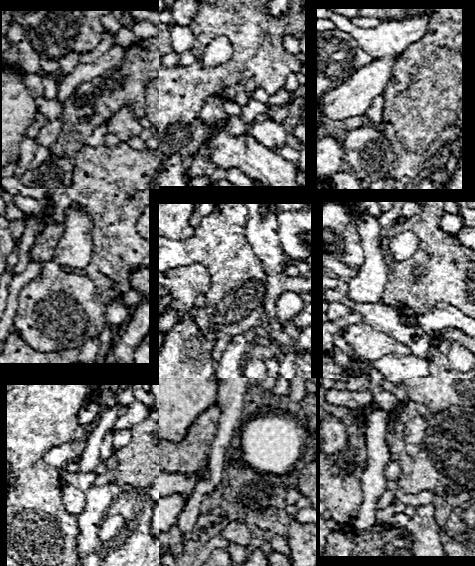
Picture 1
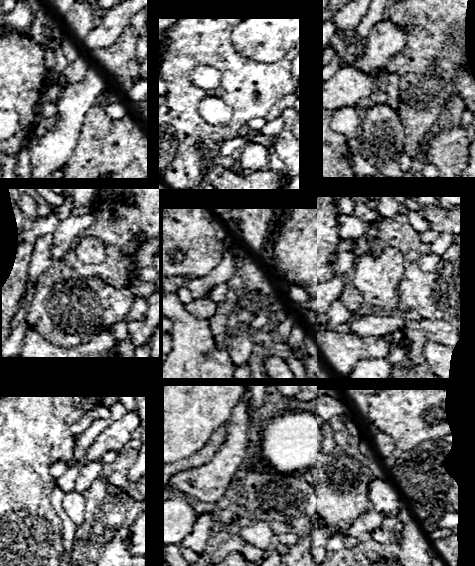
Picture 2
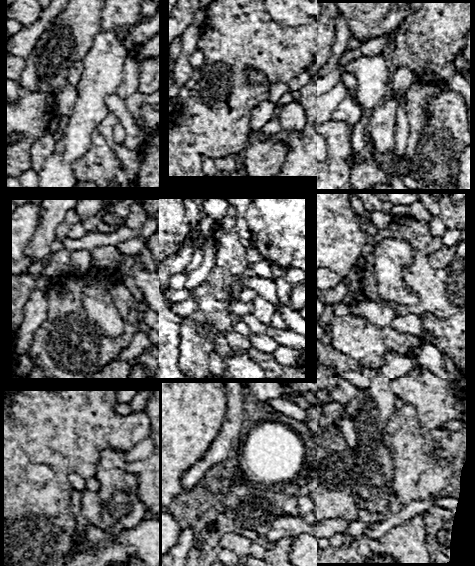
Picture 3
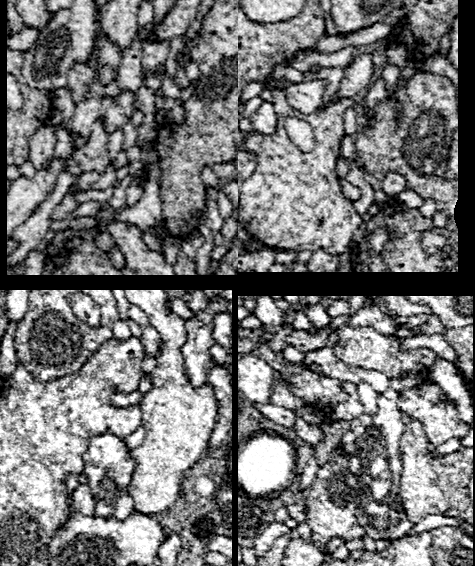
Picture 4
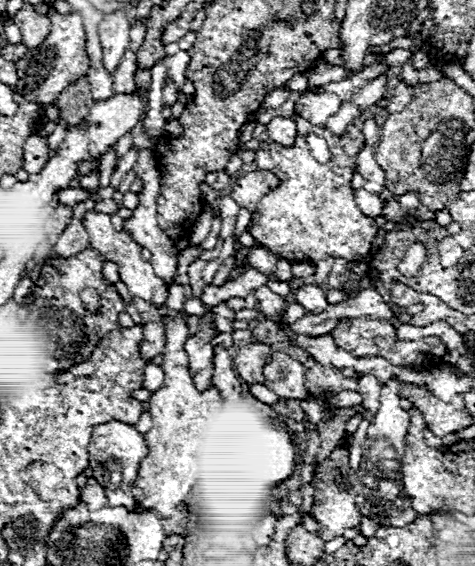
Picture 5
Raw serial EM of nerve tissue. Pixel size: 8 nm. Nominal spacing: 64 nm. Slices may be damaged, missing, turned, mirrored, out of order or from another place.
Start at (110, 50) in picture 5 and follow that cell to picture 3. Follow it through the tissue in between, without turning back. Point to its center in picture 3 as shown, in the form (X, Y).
(121, 13)

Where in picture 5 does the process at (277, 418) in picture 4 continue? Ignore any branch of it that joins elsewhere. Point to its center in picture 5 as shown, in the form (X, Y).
(266, 396)

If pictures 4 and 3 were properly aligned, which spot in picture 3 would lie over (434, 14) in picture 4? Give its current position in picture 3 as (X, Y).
(445, 27)

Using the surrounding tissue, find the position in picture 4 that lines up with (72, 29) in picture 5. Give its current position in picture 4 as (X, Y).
(79, 21)

